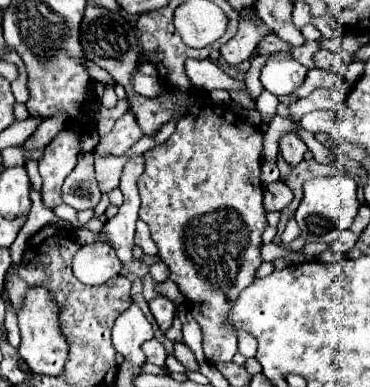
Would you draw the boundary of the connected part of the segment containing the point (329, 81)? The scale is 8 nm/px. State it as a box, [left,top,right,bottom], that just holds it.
[292,69,338,99]

